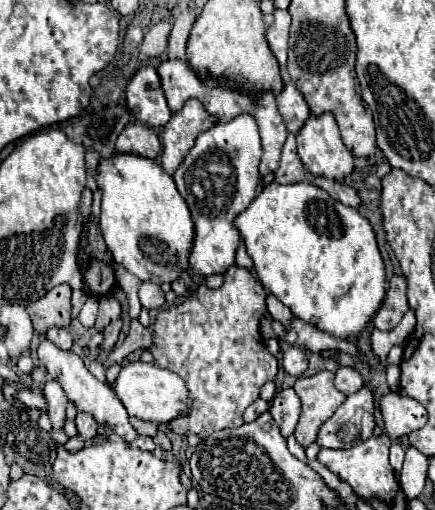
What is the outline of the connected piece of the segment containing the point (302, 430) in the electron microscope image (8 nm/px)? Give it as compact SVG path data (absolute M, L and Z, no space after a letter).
M323 370L311 378L299 378L293 388L303 404L295 438L299 446L305 448L317 438L319 426L333 416L333 412L345 402L347 396L335 388L334 374L328 370Z

